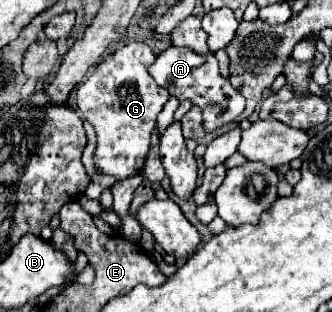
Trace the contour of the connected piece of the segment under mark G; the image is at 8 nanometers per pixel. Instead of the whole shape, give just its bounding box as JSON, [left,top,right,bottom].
[77,43,169,179]

